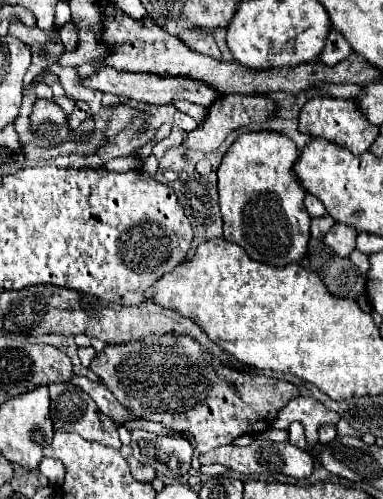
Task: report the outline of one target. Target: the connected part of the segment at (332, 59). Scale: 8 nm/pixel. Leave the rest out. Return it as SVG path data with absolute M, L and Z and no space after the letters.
M329 32L329 38L325 42L325 50L321 50L321 54L317 56L317 62L325 64L325 66L335 66L341 60L349 58L349 54L351 54L349 42L339 32Z

